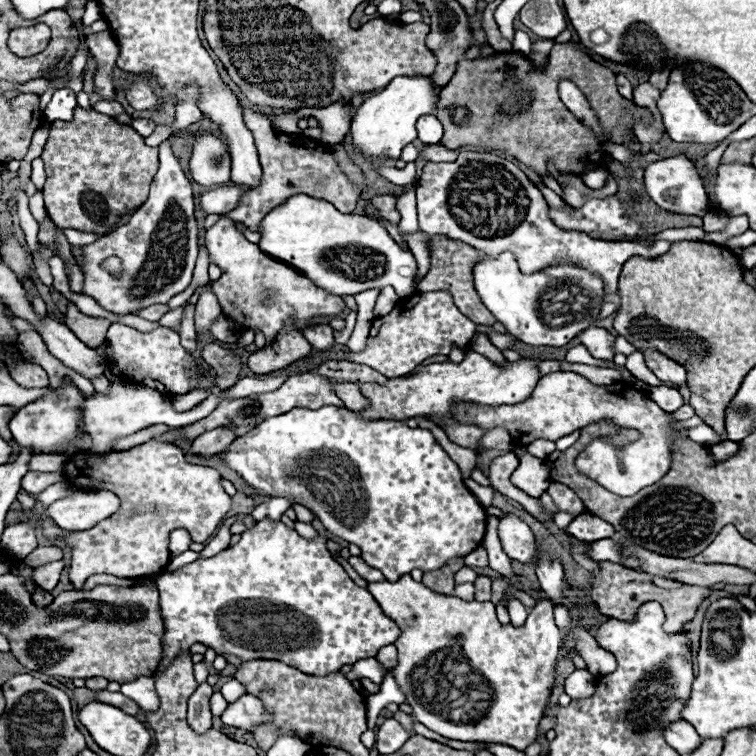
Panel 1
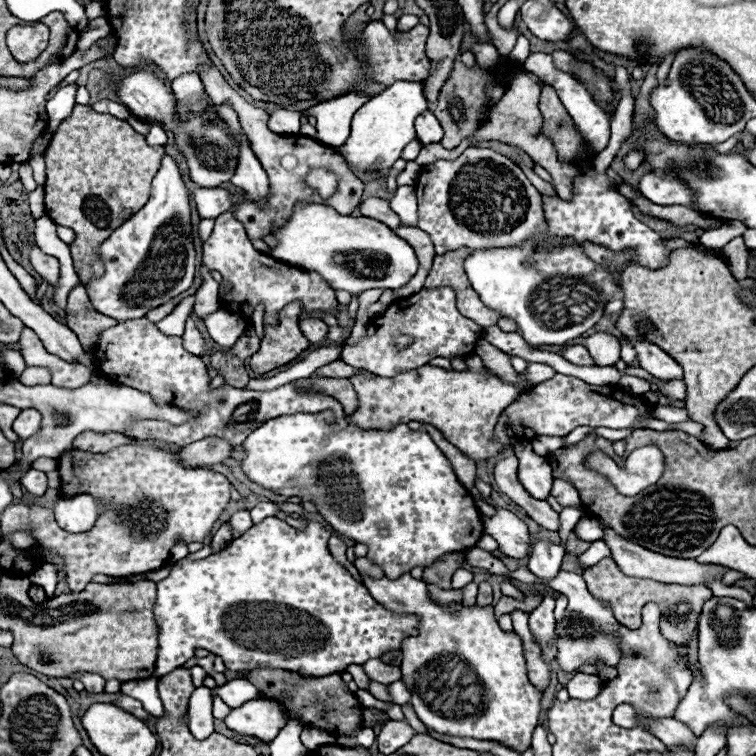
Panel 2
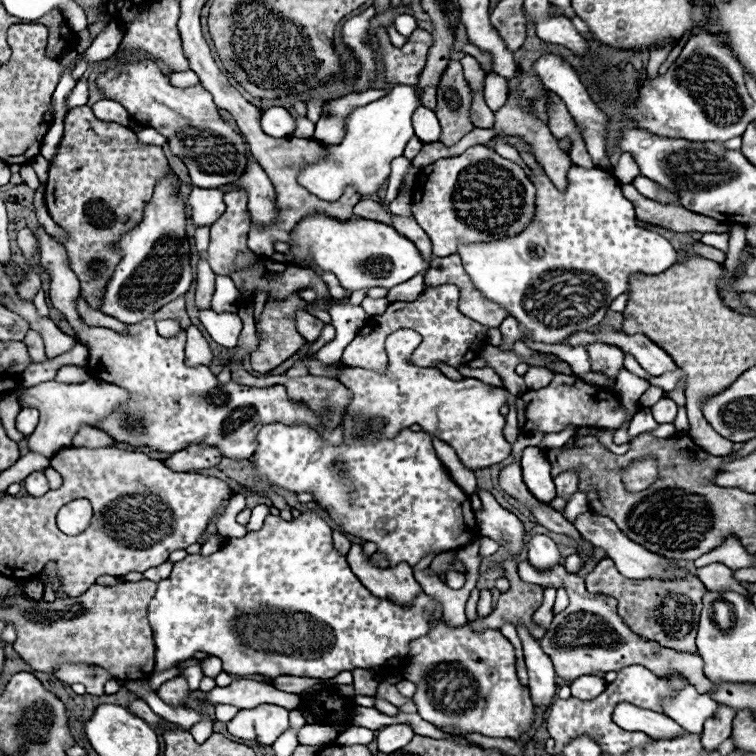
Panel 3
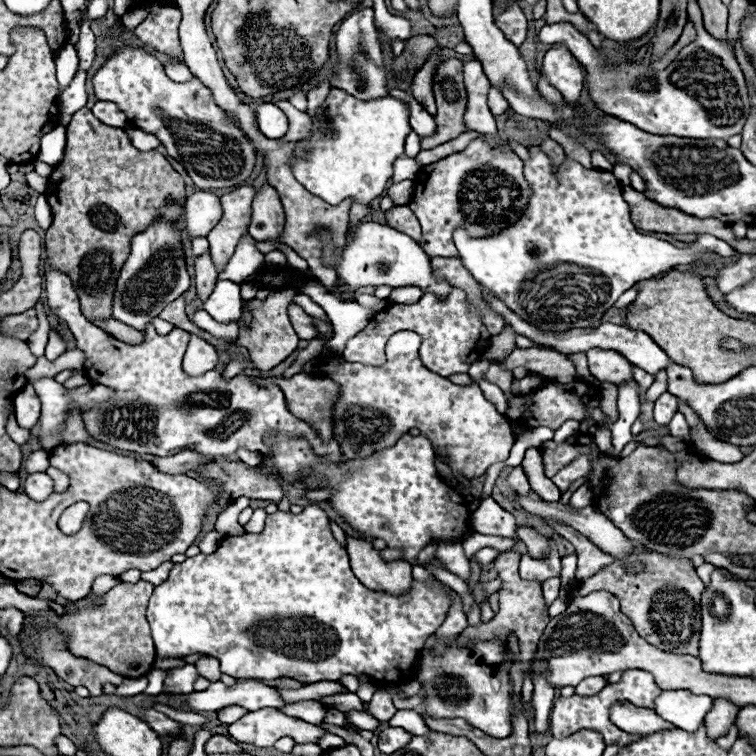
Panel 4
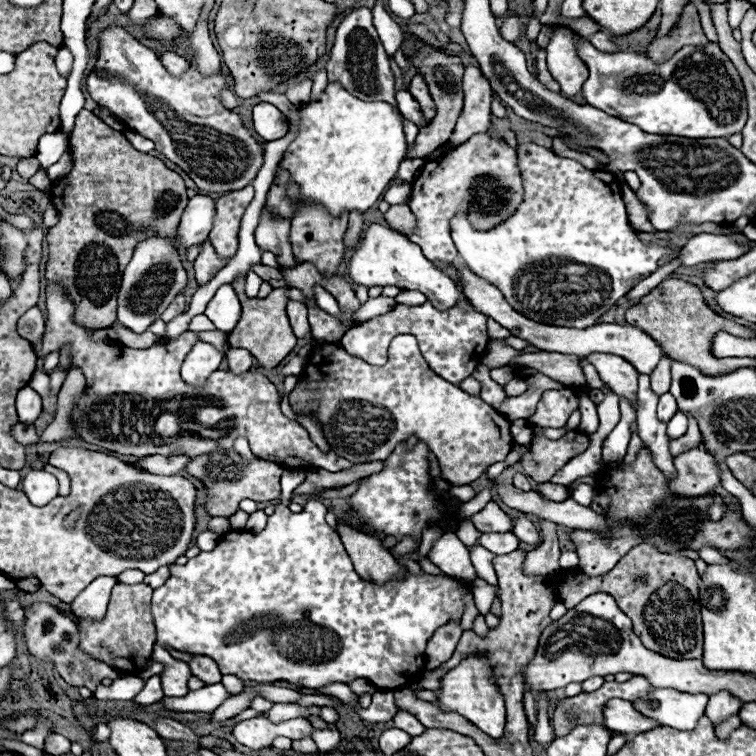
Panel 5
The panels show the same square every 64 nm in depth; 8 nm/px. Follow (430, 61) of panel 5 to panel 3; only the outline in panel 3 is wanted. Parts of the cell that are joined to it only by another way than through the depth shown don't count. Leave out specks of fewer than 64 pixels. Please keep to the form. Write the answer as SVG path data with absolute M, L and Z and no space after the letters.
M450 60L440 84L438 84L438 106L434 108L442 126L442 144L454 146L464 134L474 130L470 122L470 108L474 90L464 78L458 60Z

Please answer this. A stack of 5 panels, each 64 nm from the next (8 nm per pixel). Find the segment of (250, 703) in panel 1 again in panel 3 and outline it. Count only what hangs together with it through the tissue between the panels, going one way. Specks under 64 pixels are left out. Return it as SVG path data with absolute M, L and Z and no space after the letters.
M260 704L256 708L242 708L228 722L228 732L244 738L256 740L258 744L272 746L274 740L288 730L288 710L274 704Z

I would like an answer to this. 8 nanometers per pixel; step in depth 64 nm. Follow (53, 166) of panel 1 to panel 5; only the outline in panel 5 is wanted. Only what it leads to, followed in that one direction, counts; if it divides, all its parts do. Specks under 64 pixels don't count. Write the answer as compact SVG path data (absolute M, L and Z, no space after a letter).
M80 110L70 132L72 170L52 182L50 200L58 210L58 224L46 234L46 280L62 282L76 302L76 320L88 328L108 328L116 322L116 294L122 272L142 236L176 236L180 216L188 204L180 174L150 154L142 154L126 136L106 126L90 110Z

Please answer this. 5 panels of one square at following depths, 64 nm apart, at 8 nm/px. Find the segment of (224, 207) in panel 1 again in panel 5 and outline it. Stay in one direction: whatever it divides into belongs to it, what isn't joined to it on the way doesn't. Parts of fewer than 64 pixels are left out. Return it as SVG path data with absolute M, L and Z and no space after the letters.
M196 194L194 198L188 200L188 206L182 214L174 242L184 248L204 242L212 230L214 216L216 216L214 198L210 198L206 194Z

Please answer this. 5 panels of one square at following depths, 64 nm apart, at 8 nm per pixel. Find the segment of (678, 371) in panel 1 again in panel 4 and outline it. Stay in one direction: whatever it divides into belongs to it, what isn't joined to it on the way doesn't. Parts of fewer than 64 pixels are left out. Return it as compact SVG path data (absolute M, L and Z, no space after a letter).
M482 290L484 298L490 302L490 306L502 314L502 318L514 326L514 330L522 336L528 336L530 340L534 340L536 344L542 344L542 346L552 346L554 350L562 352L562 354L570 354L570 352L586 352L590 348L610 348L610 350L616 350L620 352L622 356L626 356L632 364L640 366L642 370L650 372L650 374L658 374L660 370L668 368L672 364L672 360L666 356L666 352L662 352L662 348L658 348L658 344L654 344L654 340L650 340L650 336L646 336L644 332L638 332L638 330L628 330L626 326L616 326L616 324L610 324L610 322L602 322L598 324L598 328L572 328L570 332L560 332L560 334L550 334L550 332L542 332L538 328L530 328L530 324L522 322L520 316L514 316L514 312L510 312L510 308L506 308L496 296L490 296L486 290Z

